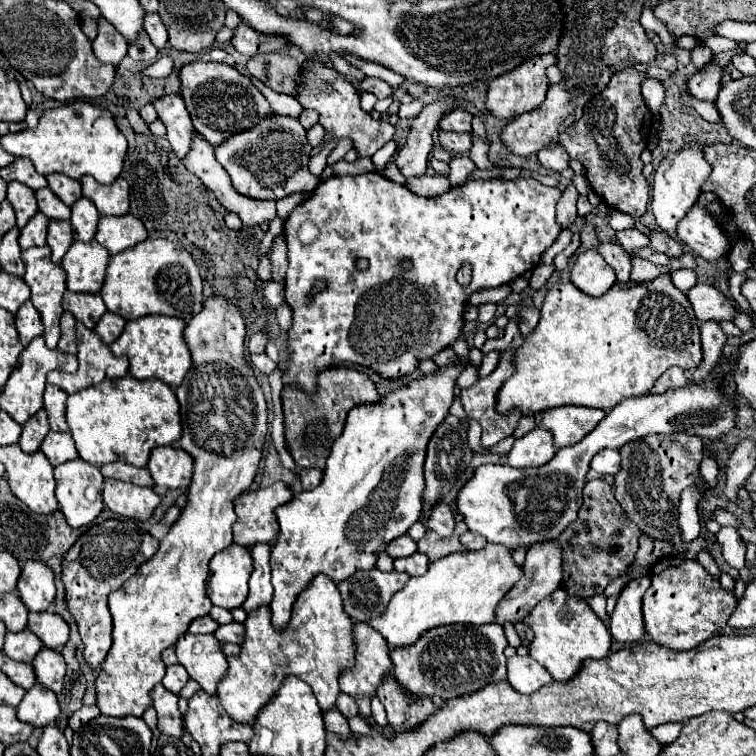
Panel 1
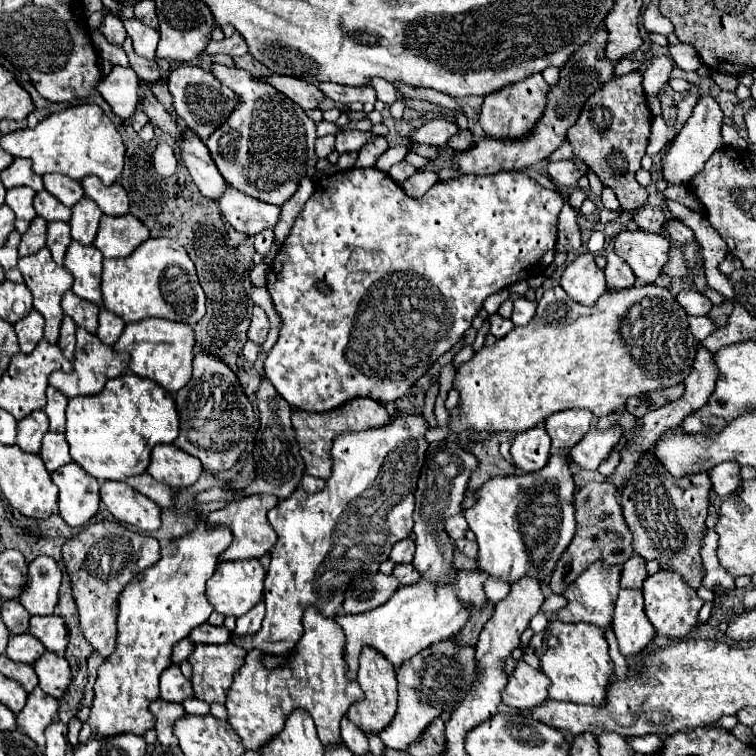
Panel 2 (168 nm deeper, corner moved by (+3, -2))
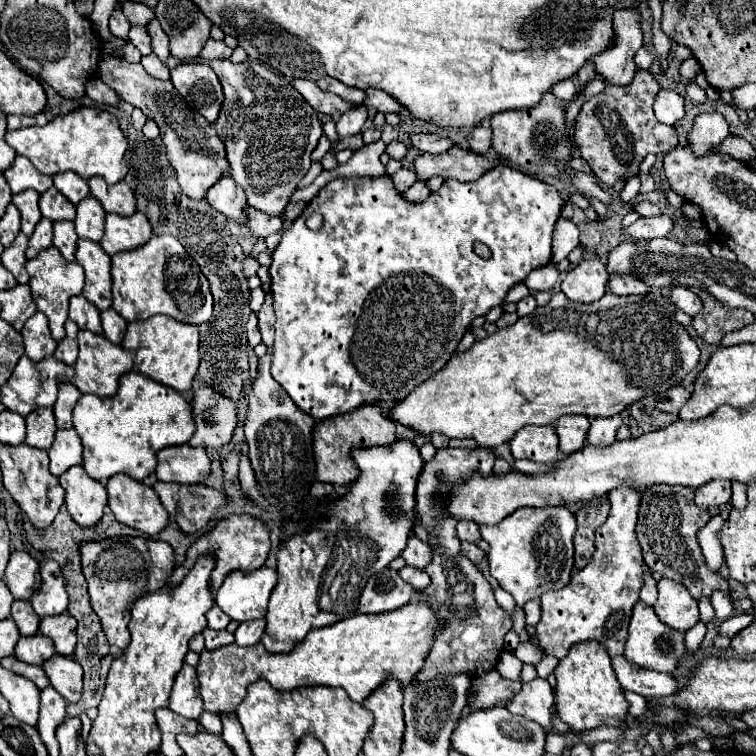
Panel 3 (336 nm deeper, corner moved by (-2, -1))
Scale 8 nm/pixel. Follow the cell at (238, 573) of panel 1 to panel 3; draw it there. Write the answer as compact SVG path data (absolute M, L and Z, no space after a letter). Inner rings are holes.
M267 566L253 572L231 572L215 592L215 602L237 622L263 618L275 582L275 570Z

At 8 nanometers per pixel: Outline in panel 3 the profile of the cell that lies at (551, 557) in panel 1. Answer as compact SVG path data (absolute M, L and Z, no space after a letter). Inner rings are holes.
M497 668L489 670L485 676L473 678L469 688L469 706L471 710L493 708L503 700L509 700L521 688L519 682L503 678Z

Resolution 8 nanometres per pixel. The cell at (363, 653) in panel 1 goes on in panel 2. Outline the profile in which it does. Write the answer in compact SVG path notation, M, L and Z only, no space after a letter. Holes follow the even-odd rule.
M364 649L364 653L360 655L358 683L362 687L366 699L352 705L352 709L348 709L348 719L358 729L362 729L364 733L376 733L378 735L382 729L386 729L390 725L390 721L396 715L396 701L398 701L396 673L394 673L392 665L388 665L388 661L384 661L384 657L380 657L374 649Z

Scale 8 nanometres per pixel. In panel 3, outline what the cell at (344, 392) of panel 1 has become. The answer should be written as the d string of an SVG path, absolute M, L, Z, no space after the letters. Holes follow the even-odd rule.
M363 404L353 412L321 420L313 428L313 452L317 464L317 480L329 484L349 484L359 476L357 466L351 460L351 450L355 446L377 446L395 442L395 422L383 412L381 406Z

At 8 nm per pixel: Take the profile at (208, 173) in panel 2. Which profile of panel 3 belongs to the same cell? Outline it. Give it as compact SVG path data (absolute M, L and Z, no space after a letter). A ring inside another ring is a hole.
M223 176L221 182L217 182L213 188L209 188L207 192L207 202L219 210L221 214L225 214L229 220L241 222L245 224L245 216L243 216L243 208L247 204L245 192L241 186L237 186L231 176Z

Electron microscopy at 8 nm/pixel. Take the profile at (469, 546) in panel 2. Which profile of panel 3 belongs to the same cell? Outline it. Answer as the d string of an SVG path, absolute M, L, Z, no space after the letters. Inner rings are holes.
M461 542L461 548L463 548L463 554L471 560L471 562L479 562L485 558L485 552L477 546L477 544L469 544L469 542Z

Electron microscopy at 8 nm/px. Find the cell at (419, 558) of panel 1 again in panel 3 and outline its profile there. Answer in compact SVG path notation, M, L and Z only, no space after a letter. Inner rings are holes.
M403 566L403 568L399 570L399 576L401 576L405 582L409 582L415 590L423 590L423 588L427 588L429 582L431 582L431 578L429 578L429 574L427 574L425 570L417 570L417 568L413 568L413 566Z

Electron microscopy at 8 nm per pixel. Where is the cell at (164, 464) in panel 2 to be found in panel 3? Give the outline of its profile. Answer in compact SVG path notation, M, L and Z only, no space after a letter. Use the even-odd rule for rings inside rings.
M181 444L157 452L157 470L155 470L157 480L179 484L201 484L203 480L207 480L209 472L211 472L211 460L203 448L191 448L189 444Z

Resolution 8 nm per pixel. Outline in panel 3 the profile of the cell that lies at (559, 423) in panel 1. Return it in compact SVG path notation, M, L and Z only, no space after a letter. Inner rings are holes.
M561 416L557 420L557 436L559 436L559 450L563 454L573 454L583 448L585 434L589 430L589 418L585 416Z

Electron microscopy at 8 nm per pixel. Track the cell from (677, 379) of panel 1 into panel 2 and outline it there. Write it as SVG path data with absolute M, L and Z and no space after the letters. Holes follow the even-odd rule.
M684 383L680 385L674 385L674 387L668 387L668 389L660 389L660 391L652 391L652 393L646 393L646 395L638 395L638 397L630 397L624 405L624 409L628 413L632 413L634 417L642 419L648 411L654 411L670 401L676 401L680 399L684 393Z

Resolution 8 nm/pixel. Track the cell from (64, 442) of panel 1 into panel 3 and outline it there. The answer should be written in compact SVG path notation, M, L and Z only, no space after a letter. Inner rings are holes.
M73 428L55 432L55 440L49 450L49 460L49 470L53 476L61 476L67 468L81 464L81 440Z

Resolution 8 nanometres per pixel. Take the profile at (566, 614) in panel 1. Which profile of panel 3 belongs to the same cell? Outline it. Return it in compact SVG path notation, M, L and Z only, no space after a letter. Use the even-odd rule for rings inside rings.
M593 640L585 644L575 644L569 648L565 660L559 660L555 668L555 706L557 714L563 722L571 726L571 730L589 730L597 726L619 726L625 716L629 702L621 694L621 686L617 684L613 664L609 660L609 652L601 648L601 644L593 644Z

